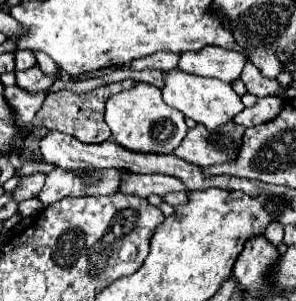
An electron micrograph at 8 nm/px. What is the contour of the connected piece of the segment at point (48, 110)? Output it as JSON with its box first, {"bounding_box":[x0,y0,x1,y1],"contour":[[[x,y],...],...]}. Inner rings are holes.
{"bounding_box":[37,79,135,143],"contour":[[[127,79],[127,81],[119,81],[119,83],[109,83],[105,87],[99,87],[95,91],[89,93],[73,93],[73,91],[55,91],[55,93],[47,93],[39,113],[37,113],[37,123],[41,123],[47,129],[55,129],[61,133],[67,133],[83,143],[103,143],[105,139],[111,137],[109,127],[105,125],[105,101],[107,97],[121,93],[125,89],[131,89],[135,85],[135,81]]]}

